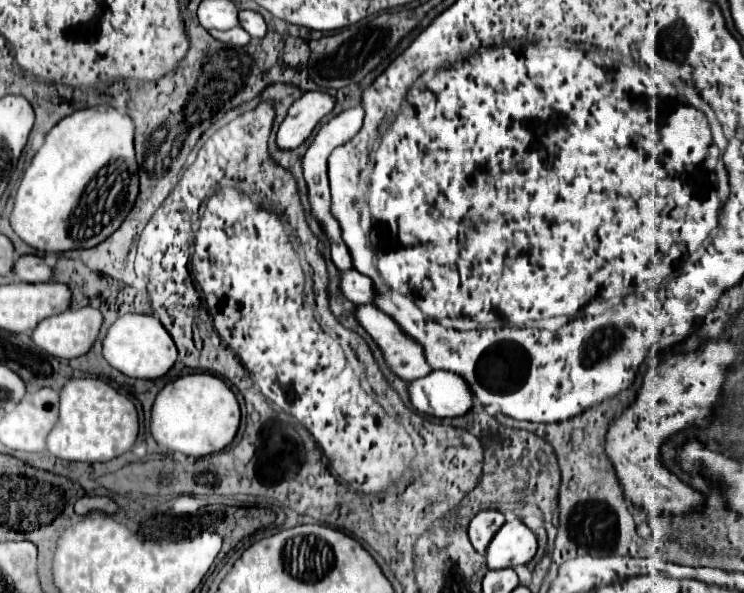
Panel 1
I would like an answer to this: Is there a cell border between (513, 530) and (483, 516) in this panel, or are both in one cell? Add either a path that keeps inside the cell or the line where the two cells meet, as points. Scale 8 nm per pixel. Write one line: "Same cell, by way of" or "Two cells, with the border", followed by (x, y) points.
Two cells, with the border (485, 556), (489, 542), (494, 538), (494, 535), (496, 535), (496, 533), (500, 530), (500, 527), (504, 525), (507, 519)

